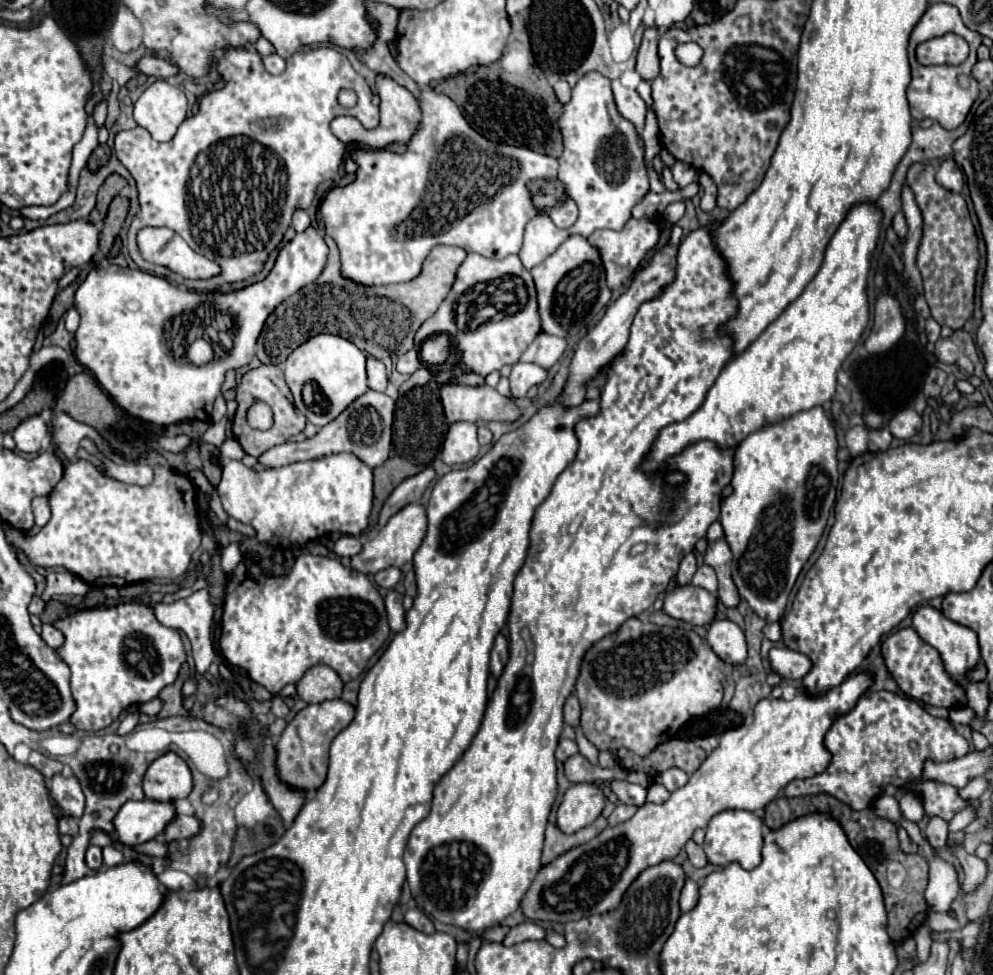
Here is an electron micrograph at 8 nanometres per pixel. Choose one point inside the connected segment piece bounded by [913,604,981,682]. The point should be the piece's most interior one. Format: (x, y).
(958, 647)

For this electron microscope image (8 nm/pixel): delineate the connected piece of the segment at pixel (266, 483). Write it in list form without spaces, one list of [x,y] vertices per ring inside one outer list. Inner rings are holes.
[[[333,454],[269,470],[253,470],[239,460],[229,460],[223,464],[217,494],[229,518],[253,526],[255,540],[275,540],[268,544],[286,549],[329,532],[359,536],[367,528],[373,506],[373,474],[353,454]]]

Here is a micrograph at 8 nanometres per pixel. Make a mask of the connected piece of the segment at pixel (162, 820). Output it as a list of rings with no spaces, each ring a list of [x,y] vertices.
[[[141,800],[125,802],[117,812],[113,824],[117,840],[125,846],[135,846],[153,840],[165,832],[165,826],[177,816],[173,802]]]

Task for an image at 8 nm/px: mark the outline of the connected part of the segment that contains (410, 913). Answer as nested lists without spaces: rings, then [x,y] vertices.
[[[419,908],[407,910],[407,912],[405,912],[405,922],[407,922],[411,928],[419,930],[419,932],[425,932],[425,934],[433,934],[433,932],[435,932],[433,922],[431,922]]]

